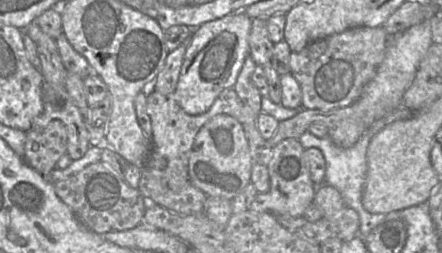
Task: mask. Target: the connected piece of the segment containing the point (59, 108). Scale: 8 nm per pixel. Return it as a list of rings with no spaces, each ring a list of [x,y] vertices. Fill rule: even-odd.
[[[43,83],[42,110],[31,129],[44,128],[54,120],[61,121],[66,127],[66,155],[73,161],[82,158],[90,147],[88,115],[82,116],[63,83]]]

